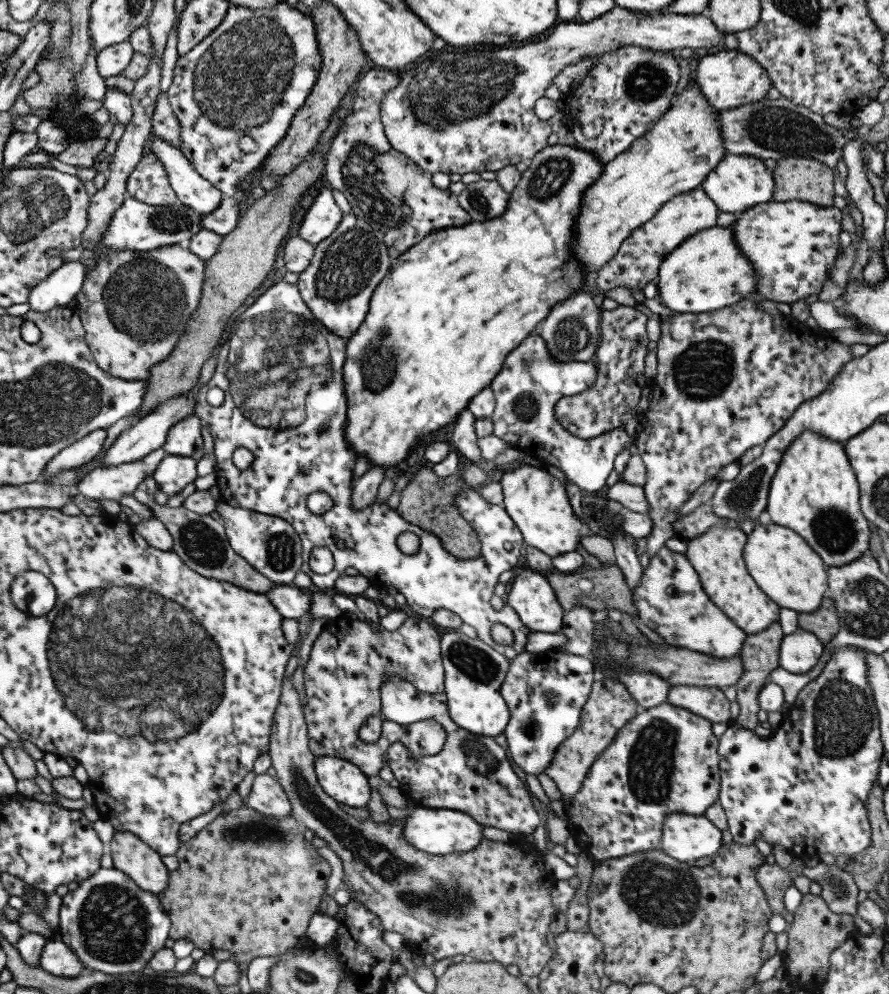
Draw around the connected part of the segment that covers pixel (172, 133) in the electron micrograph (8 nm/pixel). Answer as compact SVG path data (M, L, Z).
M165 92L158 94L151 119L152 133L157 138L168 142L173 148L180 150L180 128L167 102Z

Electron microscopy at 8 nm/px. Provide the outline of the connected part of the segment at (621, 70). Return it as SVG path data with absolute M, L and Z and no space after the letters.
M625 45L601 54L596 63L590 66L584 80L567 94L565 114L571 118L575 146L591 153L603 166L636 138L642 137L668 109L675 84L681 78L675 55L672 51L649 50L635 45Z

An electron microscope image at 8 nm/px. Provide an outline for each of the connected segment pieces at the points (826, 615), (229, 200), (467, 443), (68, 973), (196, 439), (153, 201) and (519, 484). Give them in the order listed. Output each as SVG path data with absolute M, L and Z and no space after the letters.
M824 596L813 614L798 613L798 628L814 634L823 644L829 642L839 628L832 600Z
M223 196L215 210L203 214L203 217L199 216L200 229L219 234L221 237L235 229L235 224L242 215L237 210L235 200L235 197Z
M467 409L456 414L451 430L451 438L448 439L451 447L461 453L465 459L477 464L480 459L477 436L474 433L474 416Z
M52 938L42 948L39 965L41 970L61 978L73 978L84 972L77 955L61 940Z
M194 414L176 422L168 430L162 449L167 455L187 456L198 461L204 453L200 426L200 418Z
M153 151L147 152L134 166L125 181L126 196L148 206L165 206L177 203L165 169Z
M521 464L516 469L504 470L499 485L502 489L501 505L521 533L524 544L533 546L549 557L575 551L579 543L581 525L571 511L564 486L546 470Z

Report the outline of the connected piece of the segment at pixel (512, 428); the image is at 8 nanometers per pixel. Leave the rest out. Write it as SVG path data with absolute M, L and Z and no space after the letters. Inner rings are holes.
M527 336L502 362L501 370L488 384L494 396L494 409L490 416L492 435L516 447L543 458L551 466L563 472L584 493L599 491L611 472L615 455L621 449L635 452L633 437L625 434L622 427L609 430L589 439L577 438L567 432L553 416L554 404L561 397L579 394L595 380L593 362L559 362L545 348L538 336Z

